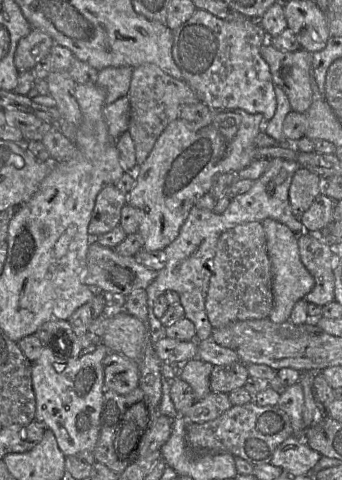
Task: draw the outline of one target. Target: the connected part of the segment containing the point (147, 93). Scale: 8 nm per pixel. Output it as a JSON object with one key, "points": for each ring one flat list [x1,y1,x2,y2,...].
{"points":[[143,64,133,69,127,98,130,102,127,132,135,144,138,166,147,159,158,137,168,124,178,118,179,107,199,102,194,91,183,79,173,78,153,64]]}

